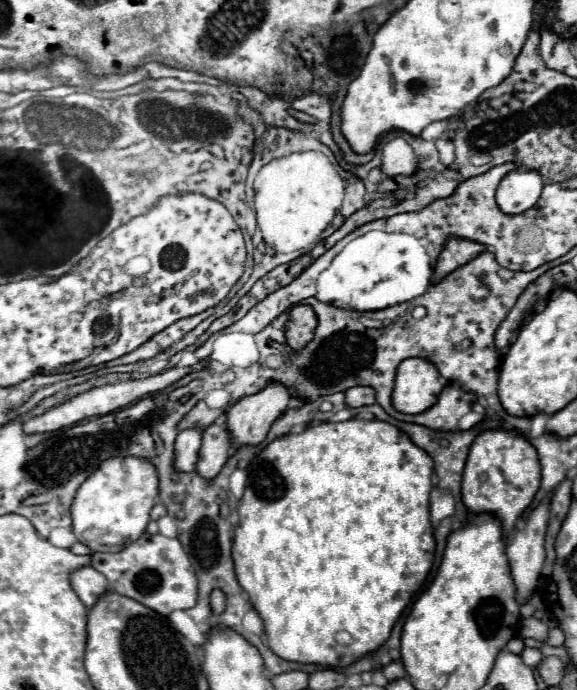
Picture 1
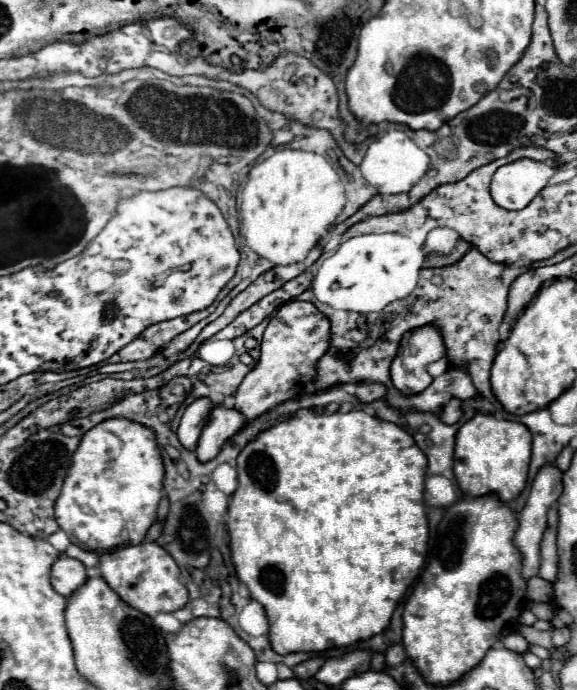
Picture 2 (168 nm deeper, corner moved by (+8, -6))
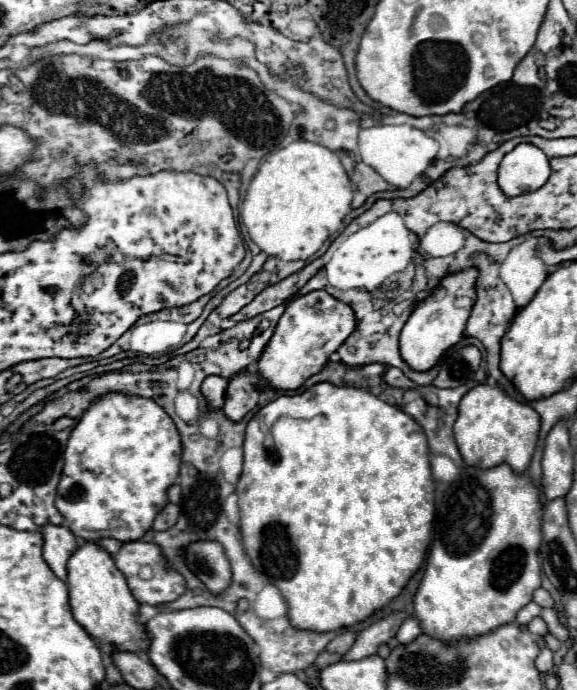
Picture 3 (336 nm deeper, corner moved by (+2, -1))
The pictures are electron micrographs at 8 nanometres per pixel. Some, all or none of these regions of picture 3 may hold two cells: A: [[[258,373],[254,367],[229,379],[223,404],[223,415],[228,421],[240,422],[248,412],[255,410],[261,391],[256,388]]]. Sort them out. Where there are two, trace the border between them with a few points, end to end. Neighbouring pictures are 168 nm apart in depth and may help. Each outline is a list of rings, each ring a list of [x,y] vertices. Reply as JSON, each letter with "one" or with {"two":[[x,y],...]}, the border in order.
{"A":"one"}

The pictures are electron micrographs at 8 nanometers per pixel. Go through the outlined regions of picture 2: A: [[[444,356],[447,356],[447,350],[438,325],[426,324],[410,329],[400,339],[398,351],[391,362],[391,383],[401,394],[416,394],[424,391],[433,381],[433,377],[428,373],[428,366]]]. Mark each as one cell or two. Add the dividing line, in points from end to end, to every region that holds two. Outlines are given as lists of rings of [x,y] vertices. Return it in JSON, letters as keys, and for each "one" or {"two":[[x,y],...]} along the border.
{"A":"one"}

